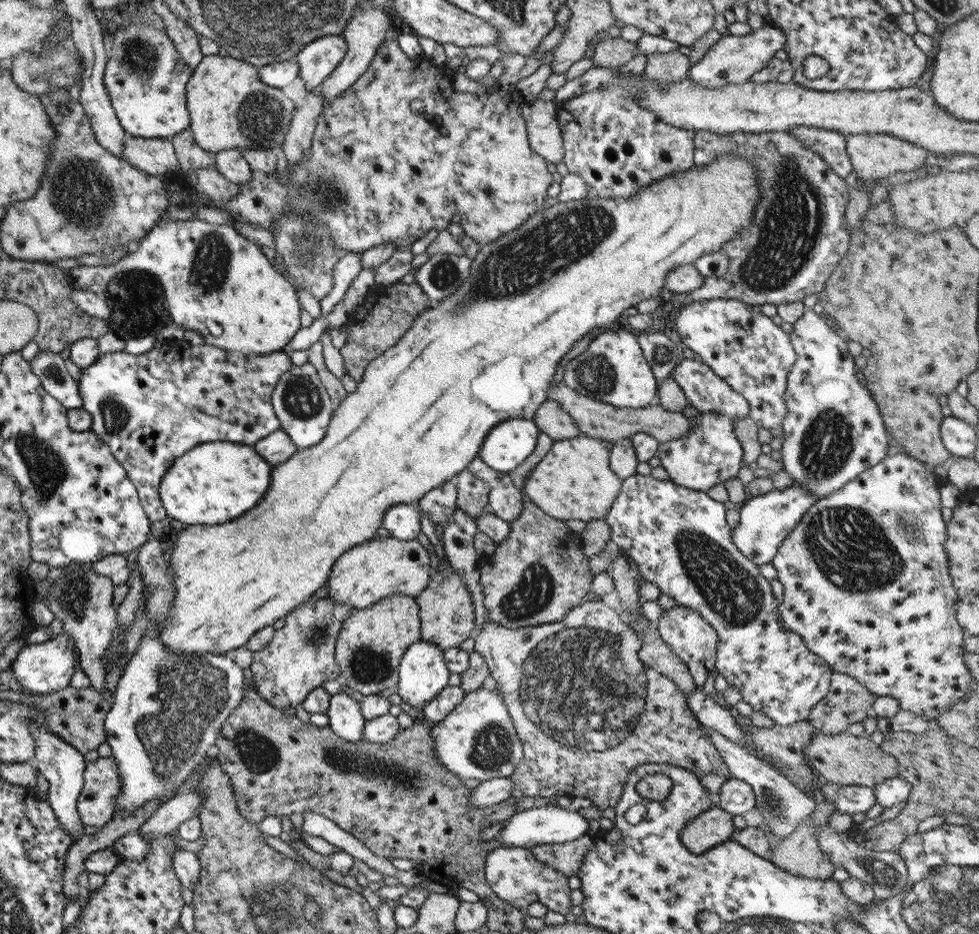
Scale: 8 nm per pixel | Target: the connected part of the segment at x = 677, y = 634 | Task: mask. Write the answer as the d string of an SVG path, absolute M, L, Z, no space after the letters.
M676 604L674 607L663 610L655 627L661 640L687 667L692 682L697 688L701 688L710 670L714 670L717 632L711 628L711 624L707 624L699 612Z

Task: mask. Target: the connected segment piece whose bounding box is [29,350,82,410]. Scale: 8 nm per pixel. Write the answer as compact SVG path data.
M38 350L29 360L29 366L33 374L39 377L45 392L66 410L82 408L77 382L65 370L63 361L58 354Z

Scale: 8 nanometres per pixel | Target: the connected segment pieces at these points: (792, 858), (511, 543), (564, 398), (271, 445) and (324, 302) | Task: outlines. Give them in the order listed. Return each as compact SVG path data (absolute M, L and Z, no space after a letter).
M823 798L816 799L809 822L799 821L795 825L793 833L787 835L787 837L783 837L783 839L777 840L777 842L771 845L770 851L767 854L768 860L793 876L809 879L829 879L834 869L833 863L831 863L831 859L823 851L817 849L819 848L819 843L817 843L817 833L815 833L815 830L827 826L827 818L829 818L829 814L833 811L835 810L831 802Z
M523 500L521 511L519 512L517 518L508 523L510 532L507 539L497 543L493 554L491 554L488 558L485 558L485 564L479 565L479 584L481 584L481 592L483 592L482 604L487 620L489 620L489 622L493 622L493 624L503 626L503 628L523 628L561 620L569 609L583 602L582 598L585 594L591 592L589 583L591 583L591 579L593 579L594 575L589 572L589 558L581 552L579 536L566 529L564 521L547 516L543 511L541 511L541 509L539 509L539 507L537 507L537 505L529 502L529 500Z
M561 382L549 385L546 399L555 401L562 410L569 414L581 435L595 440L605 439L609 443L614 443L623 438L627 440L637 432L643 432L655 438L658 440L658 443L665 443L666 441L687 436L692 430L691 419L683 416L681 412L668 412L659 405L637 408L635 410L615 409L601 401L579 396L574 390L570 390Z
M280 429L271 432L268 436L263 436L251 447L272 468L288 460L297 450L287 434Z
M347 252L337 260L331 271L333 285L331 285L329 293L320 302L321 312L319 312L319 318L325 317L327 311L331 311L335 304L342 299L345 291L353 282L353 278L359 274L360 270L361 252Z

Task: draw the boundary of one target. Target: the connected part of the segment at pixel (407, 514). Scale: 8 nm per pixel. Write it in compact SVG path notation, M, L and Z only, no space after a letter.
M394 504L383 515L381 527L397 540L416 539L420 531L419 515L414 505Z

